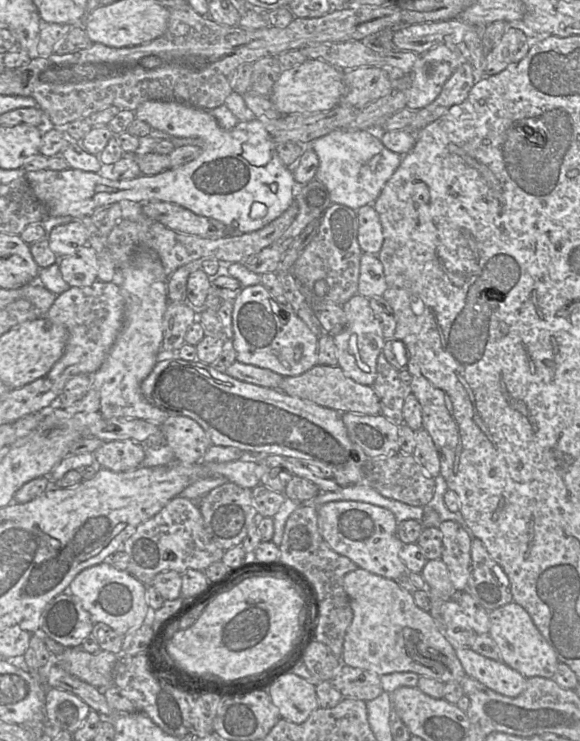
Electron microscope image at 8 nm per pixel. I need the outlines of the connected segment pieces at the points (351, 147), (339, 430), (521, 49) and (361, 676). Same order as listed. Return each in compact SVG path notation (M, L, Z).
M335 130L310 144L319 160L315 179L326 186L332 204L341 204L355 211L362 206L372 205L401 164L402 156L383 145L379 131Z
M180 358L157 361L142 381L141 392L150 405L168 413L169 417L186 416L196 421L207 434L211 445L234 447L254 454L301 459L331 474L340 487L365 482L366 464L371 458L351 441L339 411L290 396L279 389L240 381L214 365Z
M510 28L499 43L486 55L484 77L493 76L510 64L517 63L528 53L527 36L519 29Z
M344 664L330 682L344 698L367 702L383 693L379 675Z

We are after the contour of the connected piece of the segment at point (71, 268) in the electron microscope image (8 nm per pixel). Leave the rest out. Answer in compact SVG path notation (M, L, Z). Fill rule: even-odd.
M89 244L80 247L74 254L57 261L65 282L71 287L85 287L97 280L99 263L95 250Z

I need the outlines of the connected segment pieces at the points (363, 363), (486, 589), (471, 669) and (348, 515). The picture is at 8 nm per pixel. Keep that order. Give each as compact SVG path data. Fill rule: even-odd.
M355 294L342 305L346 318L343 330L333 335L337 350L338 366L343 373L362 385L372 385L376 379L377 358L382 352L385 339L373 319L369 298Z
M472 537L471 560L471 574L464 592L468 592L488 611L511 603L513 597L507 574L476 537Z
M468 646L456 648L466 674L490 689L509 697L521 694L527 678L501 660L483 656Z
M330 501L317 507L317 516L320 533L328 546L351 559L359 568L392 580L411 572L400 558L404 543L396 535L398 521L388 509L361 501Z

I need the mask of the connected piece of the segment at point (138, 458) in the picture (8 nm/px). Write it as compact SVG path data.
M132 440L106 441L93 453L95 463L112 472L126 472L142 465L145 452Z

